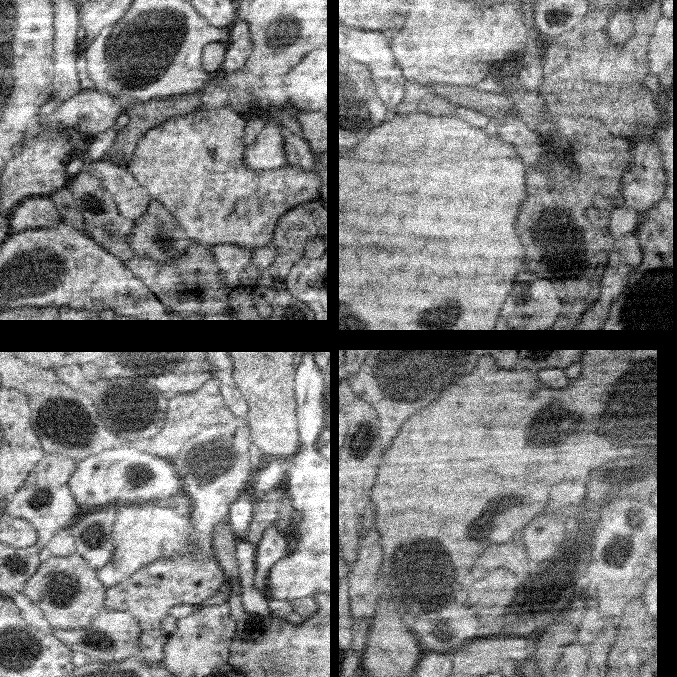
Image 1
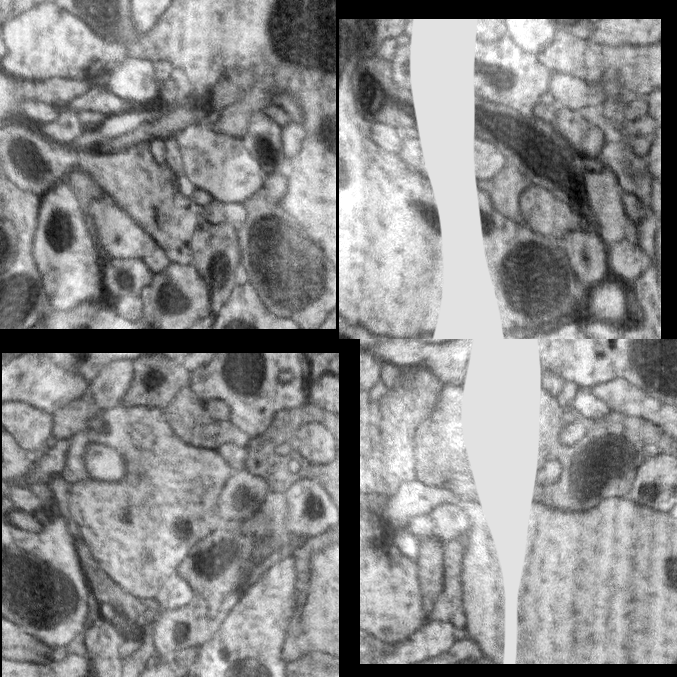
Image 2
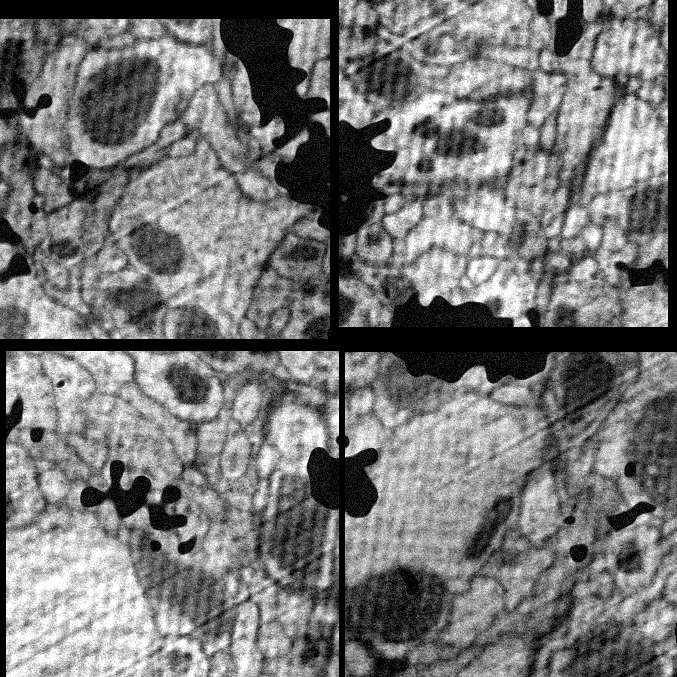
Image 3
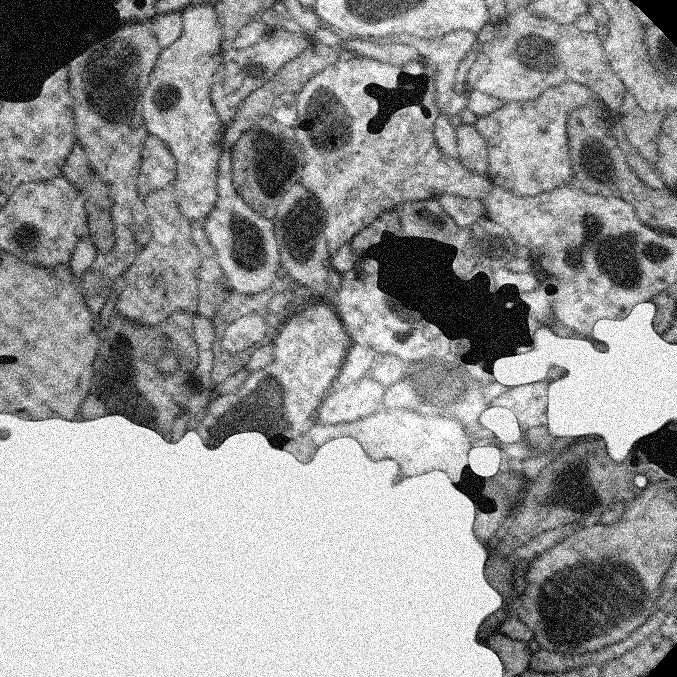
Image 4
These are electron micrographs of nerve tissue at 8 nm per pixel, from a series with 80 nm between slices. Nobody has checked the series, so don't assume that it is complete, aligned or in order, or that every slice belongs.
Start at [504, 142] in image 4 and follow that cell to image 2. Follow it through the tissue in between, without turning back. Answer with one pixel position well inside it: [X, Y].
[29, 376]

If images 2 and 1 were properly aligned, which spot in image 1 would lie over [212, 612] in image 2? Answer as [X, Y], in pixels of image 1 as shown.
[111, 240]

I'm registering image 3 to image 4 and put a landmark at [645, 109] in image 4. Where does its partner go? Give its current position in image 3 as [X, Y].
[397, 8]

